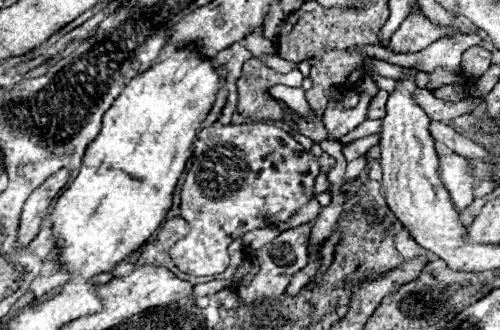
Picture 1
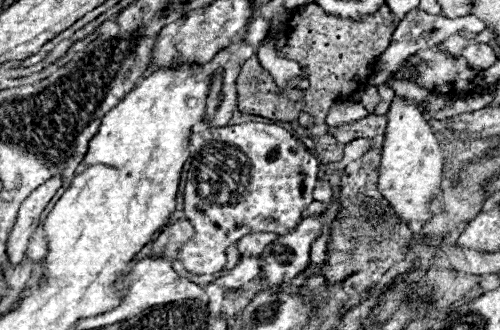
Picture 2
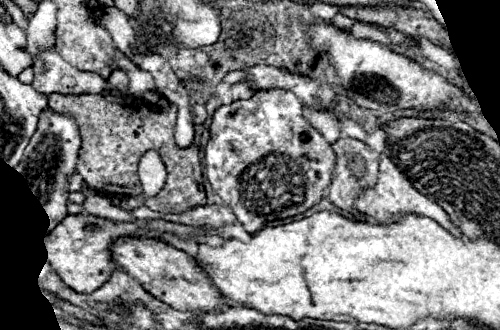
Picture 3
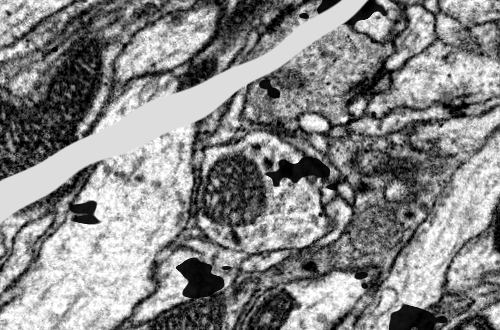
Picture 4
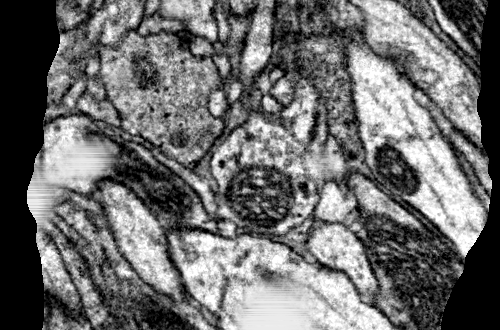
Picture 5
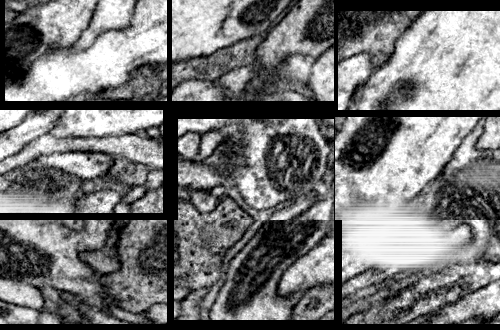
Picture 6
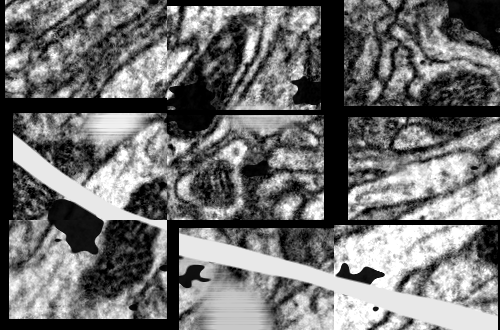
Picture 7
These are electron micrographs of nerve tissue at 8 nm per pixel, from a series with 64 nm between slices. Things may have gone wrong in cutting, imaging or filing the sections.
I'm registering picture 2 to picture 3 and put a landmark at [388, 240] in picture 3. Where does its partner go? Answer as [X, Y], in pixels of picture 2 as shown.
[123, 257]

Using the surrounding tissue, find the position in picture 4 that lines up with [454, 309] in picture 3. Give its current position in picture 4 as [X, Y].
[35, 292]

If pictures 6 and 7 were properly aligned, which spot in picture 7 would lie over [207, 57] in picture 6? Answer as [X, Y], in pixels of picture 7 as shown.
[326, 256]

